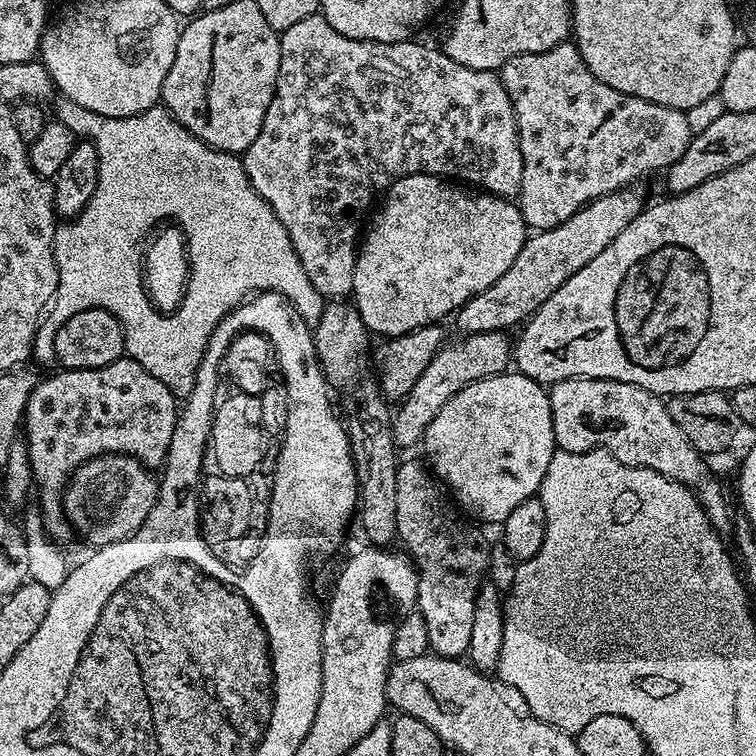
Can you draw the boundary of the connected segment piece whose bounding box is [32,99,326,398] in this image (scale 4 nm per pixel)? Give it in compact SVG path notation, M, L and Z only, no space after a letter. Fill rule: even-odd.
M63 99L61 105L63 107L57 108L55 119L60 122L67 120L67 123L73 129L76 129L78 132L79 130L82 131L81 135L96 145L98 150L98 190L94 190L94 198L90 198L88 205L77 216L61 223L54 234L52 249L54 250L54 262L58 270L58 286L56 287L56 295L47 309L46 315L41 319L39 327L36 328L35 346L32 355L34 362L36 360L42 366L55 367L57 363L56 355L53 352L53 342L55 335L58 334L58 330L66 321L74 318L74 314L82 314L86 310L101 308L110 314L114 314L121 326L124 327L124 346L127 355L131 356L133 360L137 360L146 370L150 370L150 374L154 374L154 378L158 378L158 382L166 382L166 386L172 389L173 394L178 398L187 398L196 381L196 371L204 357L204 351L208 345L210 334L220 325L225 315L233 312L245 298L251 297L258 292L280 292L296 307L298 314L302 314L302 318L308 325L315 326L320 321L322 314L326 311L325 297L321 296L318 290L314 290L314 282L310 282L310 278L306 276L306 270L302 268L302 262L290 242L290 234L286 234L286 226L282 226L282 222L278 220L272 207L252 189L252 183L244 169L243 159L239 155L211 148L209 144L202 142L194 134L190 134L190 130L186 130L186 126L182 126L176 121L168 113L168 109L163 106L153 106L133 116L99 116L94 114L94 110L86 111L77 107L73 109L74 105L70 100ZM65 109L73 109L68 117L65 117ZM166 232L176 232L180 236L184 268L186 268L186 274L188 274L188 294L186 294L186 300L182 302L178 312L174 312L167 319L160 318L156 314L156 310L152 306L152 300L143 296L143 292L140 290L140 264L142 264L142 258L150 258L152 248L156 246L156 242Z

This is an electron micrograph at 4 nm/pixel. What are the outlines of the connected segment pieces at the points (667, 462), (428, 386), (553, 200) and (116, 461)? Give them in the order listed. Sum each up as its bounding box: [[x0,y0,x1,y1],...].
[[547,378,734,534],[392,332,514,449],[498,43,692,230],[62,452,158,546]]

